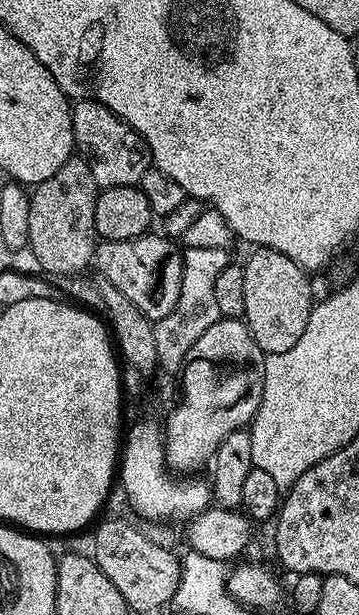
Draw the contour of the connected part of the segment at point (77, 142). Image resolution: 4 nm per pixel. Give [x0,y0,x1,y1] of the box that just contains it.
[72,100,151,187]

